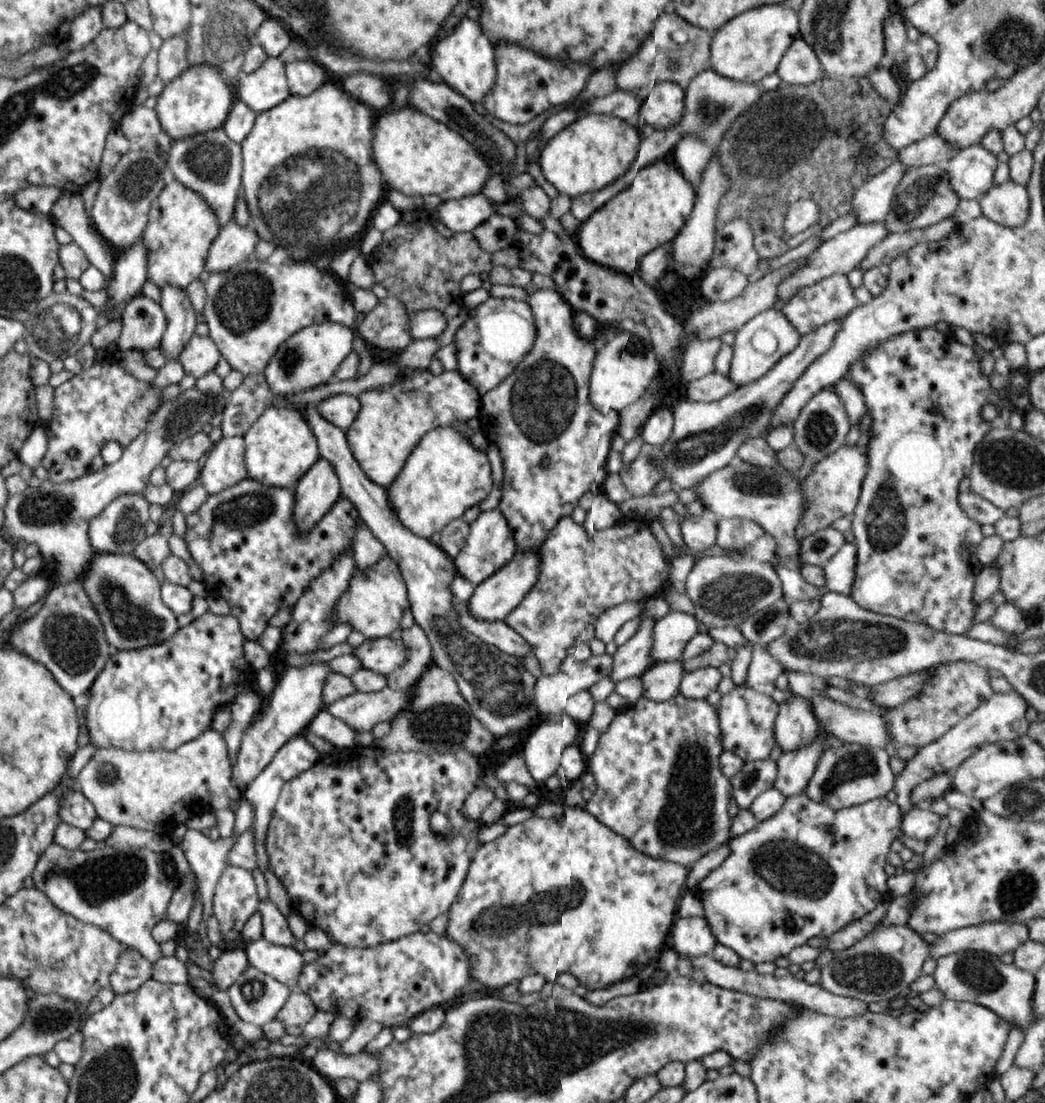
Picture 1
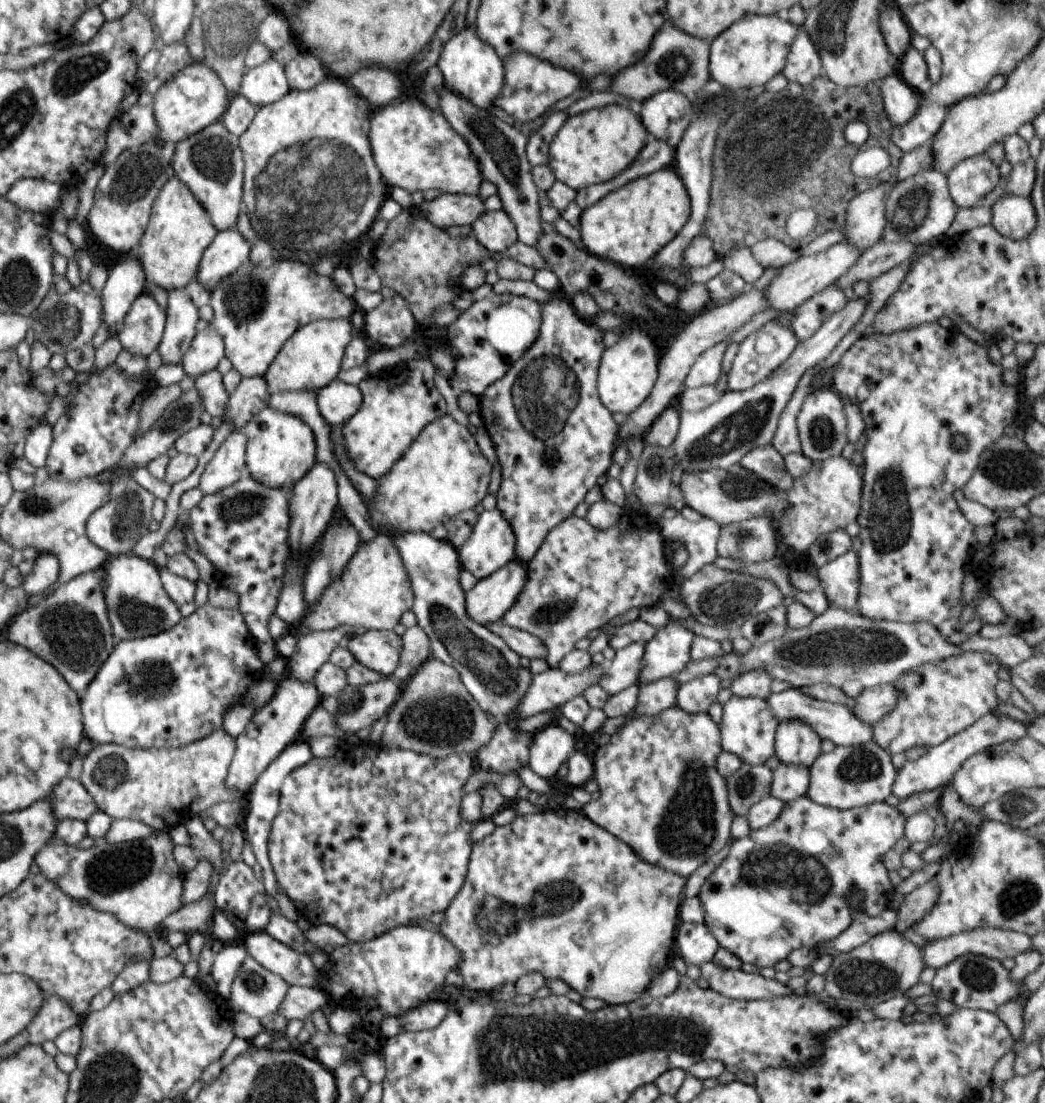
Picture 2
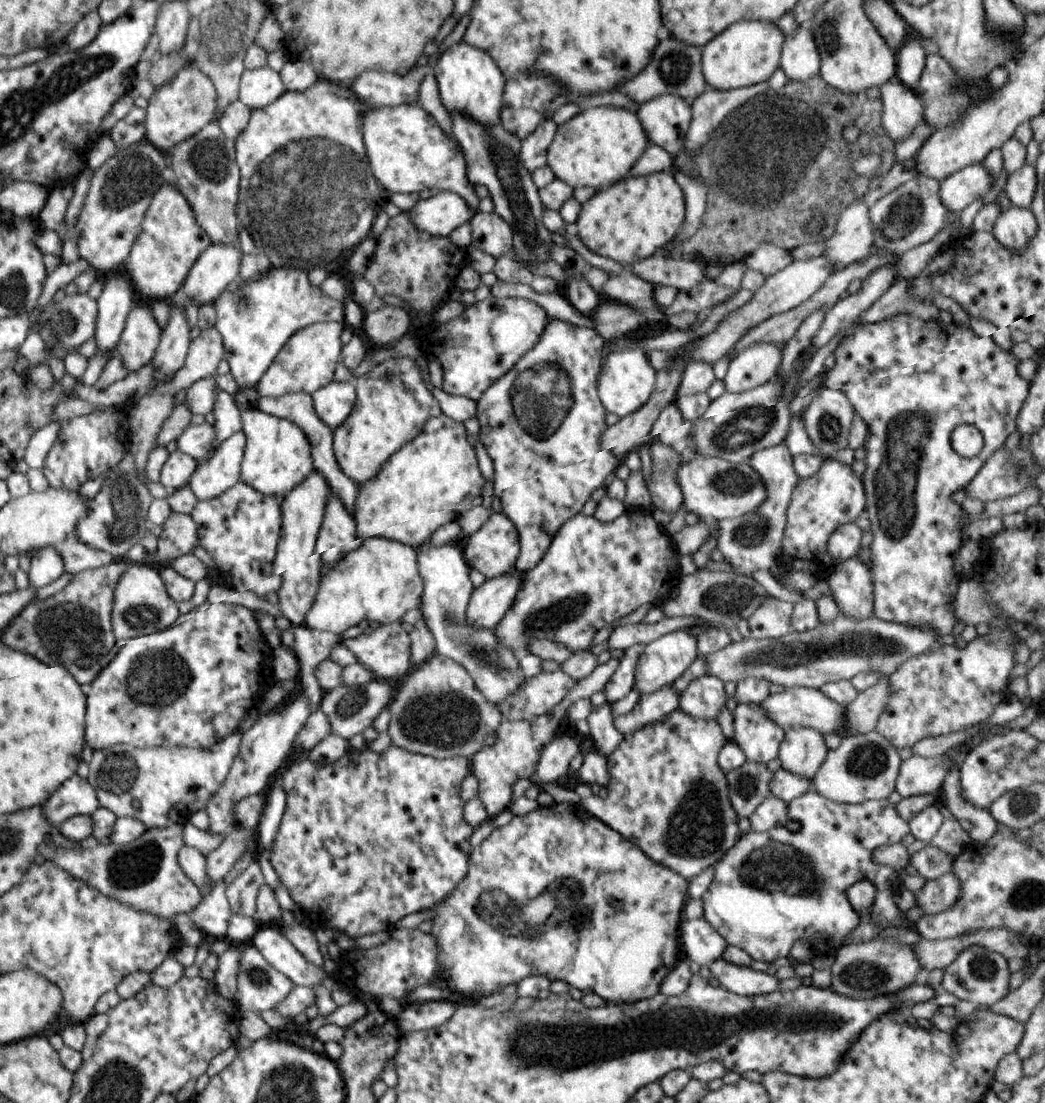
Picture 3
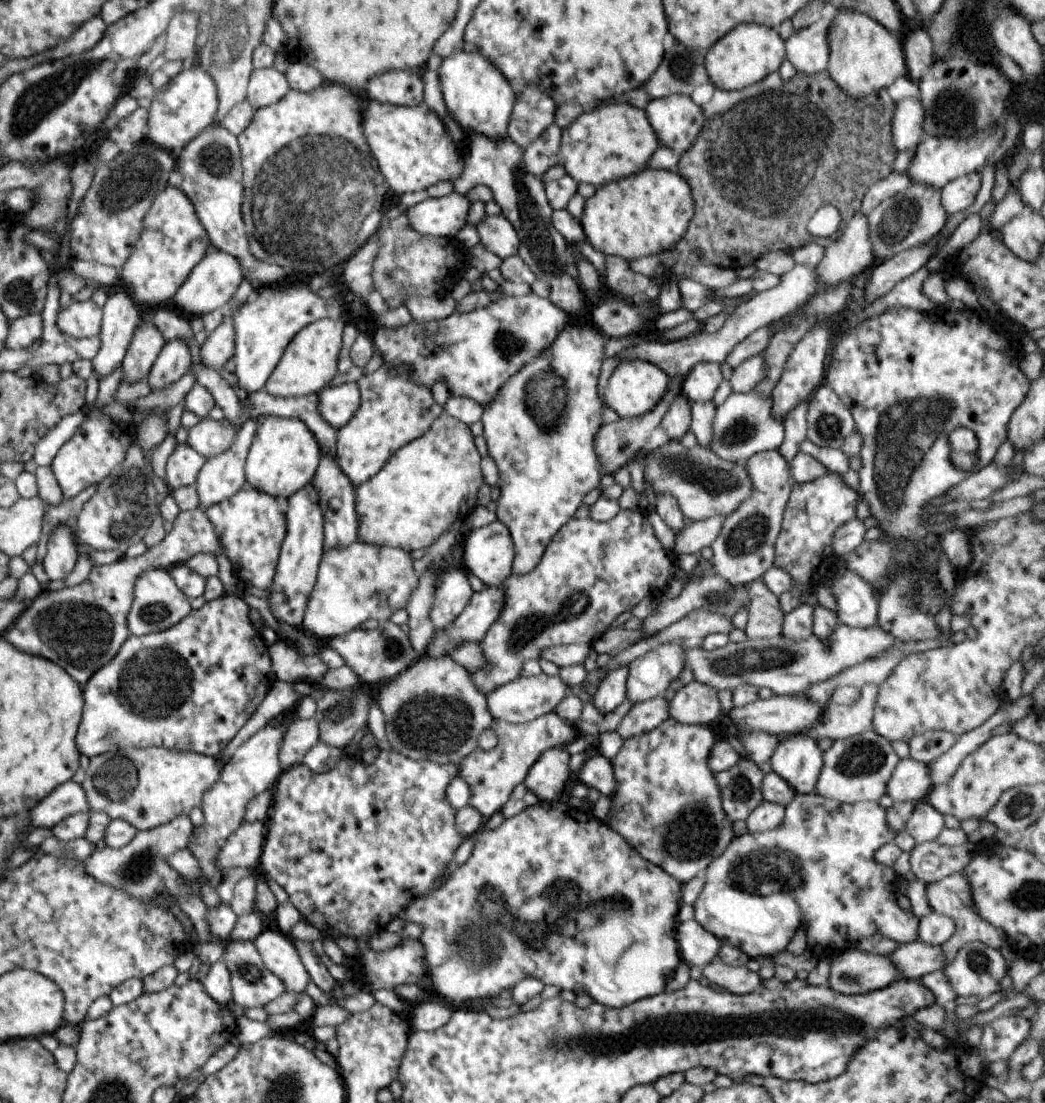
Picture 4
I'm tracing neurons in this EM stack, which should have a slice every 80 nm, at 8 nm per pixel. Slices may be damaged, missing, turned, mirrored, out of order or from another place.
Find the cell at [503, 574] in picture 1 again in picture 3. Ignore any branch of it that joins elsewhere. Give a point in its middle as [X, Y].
[491, 600]

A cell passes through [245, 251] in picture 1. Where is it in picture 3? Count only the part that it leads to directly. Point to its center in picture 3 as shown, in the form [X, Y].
[219, 267]

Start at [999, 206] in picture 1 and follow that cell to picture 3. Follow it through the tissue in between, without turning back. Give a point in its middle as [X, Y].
[1015, 228]

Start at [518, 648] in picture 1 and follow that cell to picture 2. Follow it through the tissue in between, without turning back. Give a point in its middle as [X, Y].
[524, 644]

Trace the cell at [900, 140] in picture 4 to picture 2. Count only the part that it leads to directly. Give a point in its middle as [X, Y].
[902, 102]

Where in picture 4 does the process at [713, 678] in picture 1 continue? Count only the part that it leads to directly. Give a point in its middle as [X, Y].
[697, 705]

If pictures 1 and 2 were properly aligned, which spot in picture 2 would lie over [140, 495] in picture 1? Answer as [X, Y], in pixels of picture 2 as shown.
[140, 490]

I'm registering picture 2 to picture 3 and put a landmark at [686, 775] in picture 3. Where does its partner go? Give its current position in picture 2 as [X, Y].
[681, 777]

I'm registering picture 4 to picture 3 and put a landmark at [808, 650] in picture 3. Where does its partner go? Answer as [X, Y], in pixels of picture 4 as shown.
[803, 652]

